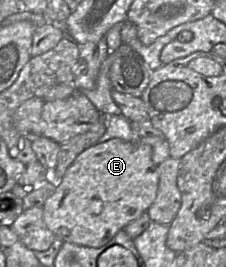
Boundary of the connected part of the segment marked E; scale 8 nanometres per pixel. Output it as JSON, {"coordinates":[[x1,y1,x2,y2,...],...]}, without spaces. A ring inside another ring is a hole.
{"coordinates":[[112,138,82,151,68,167,55,192,42,206,46,227,60,240,98,248,108,243,120,230,139,218,154,202,159,184,158,165,152,161,150,145]]}

